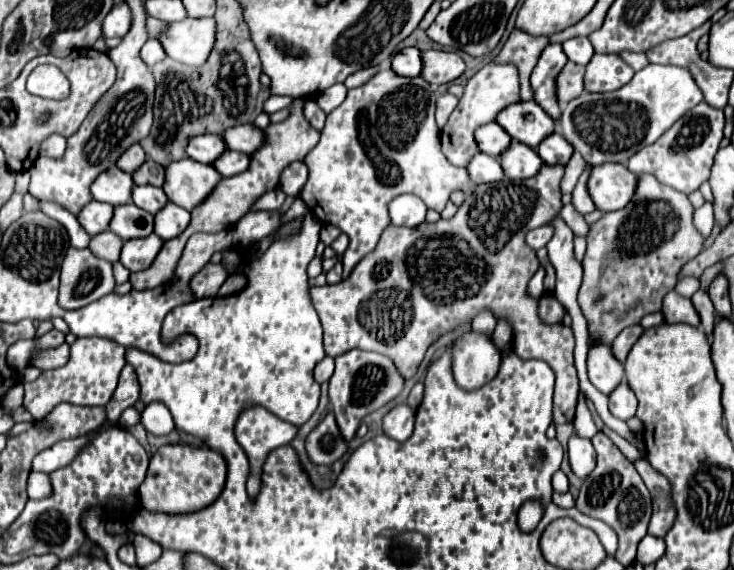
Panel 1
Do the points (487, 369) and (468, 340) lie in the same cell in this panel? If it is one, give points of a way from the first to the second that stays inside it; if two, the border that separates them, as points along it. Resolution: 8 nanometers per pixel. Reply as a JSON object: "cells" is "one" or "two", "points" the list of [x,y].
{"cells":"one","points":[[480,355]]}

